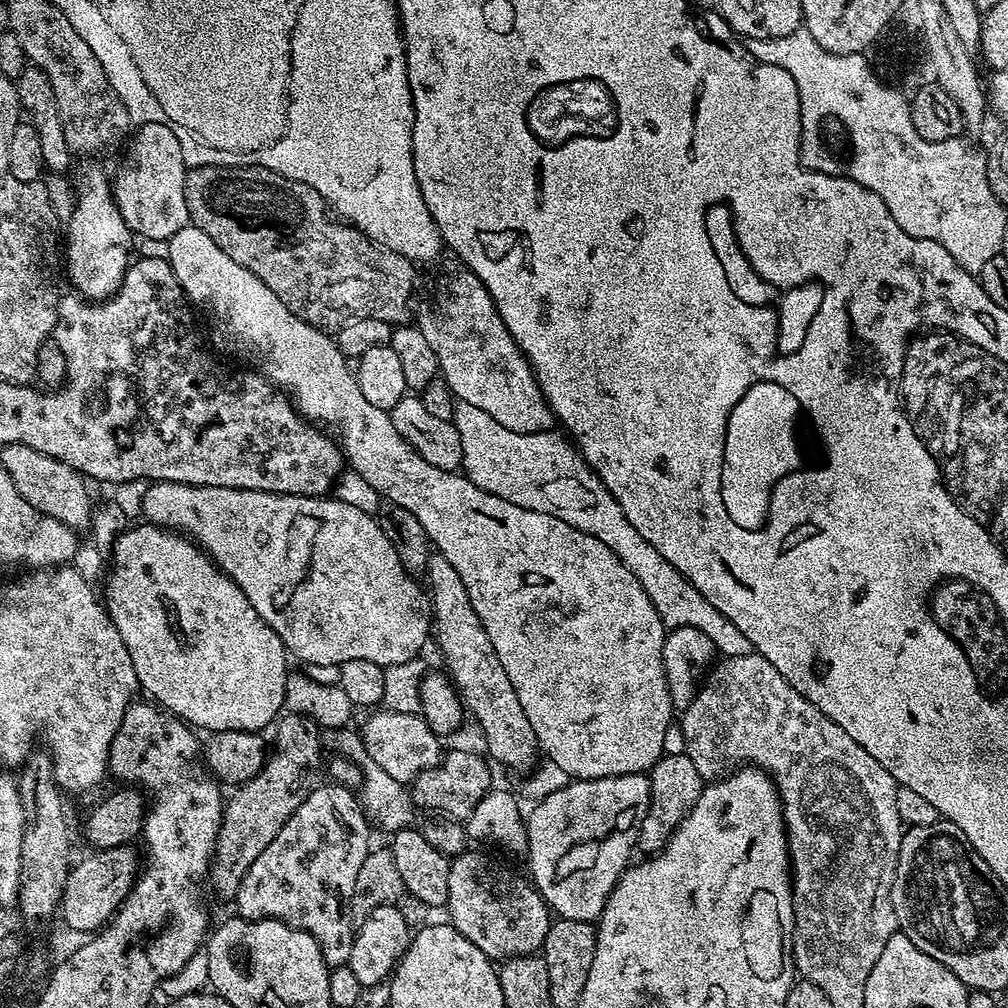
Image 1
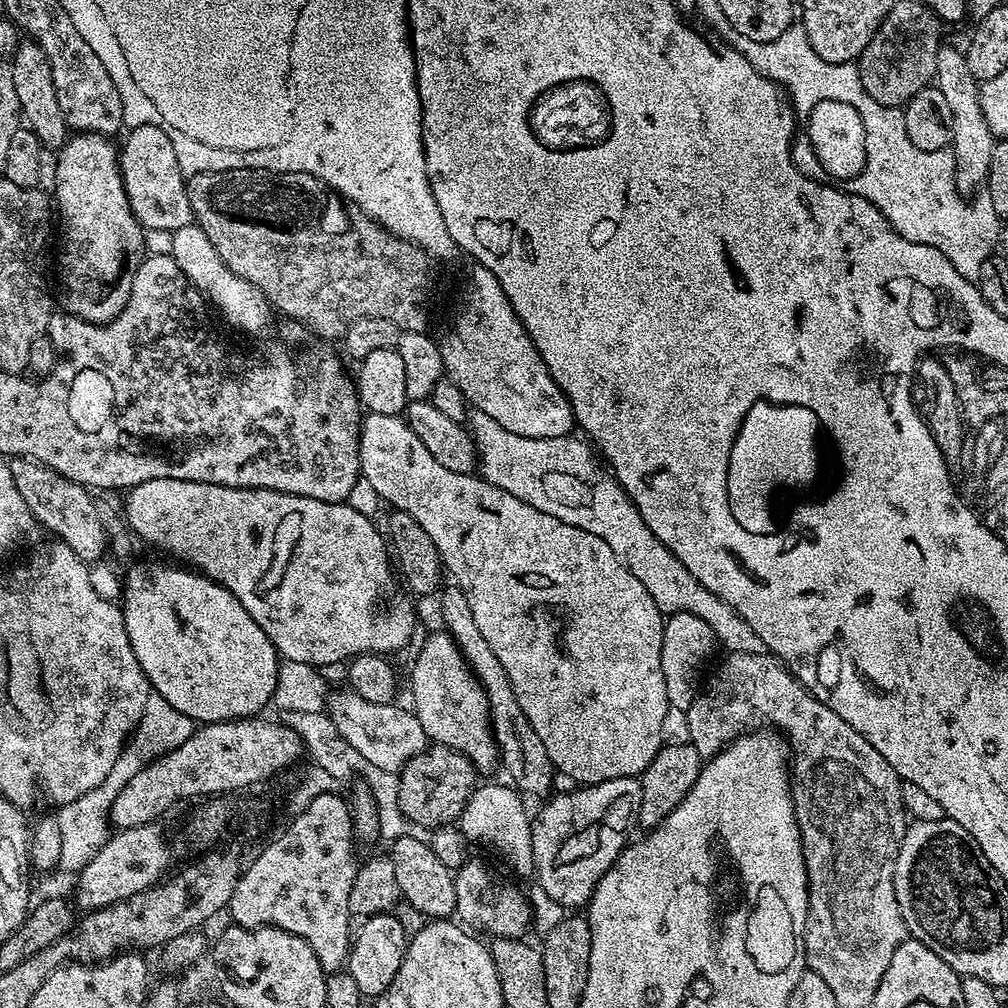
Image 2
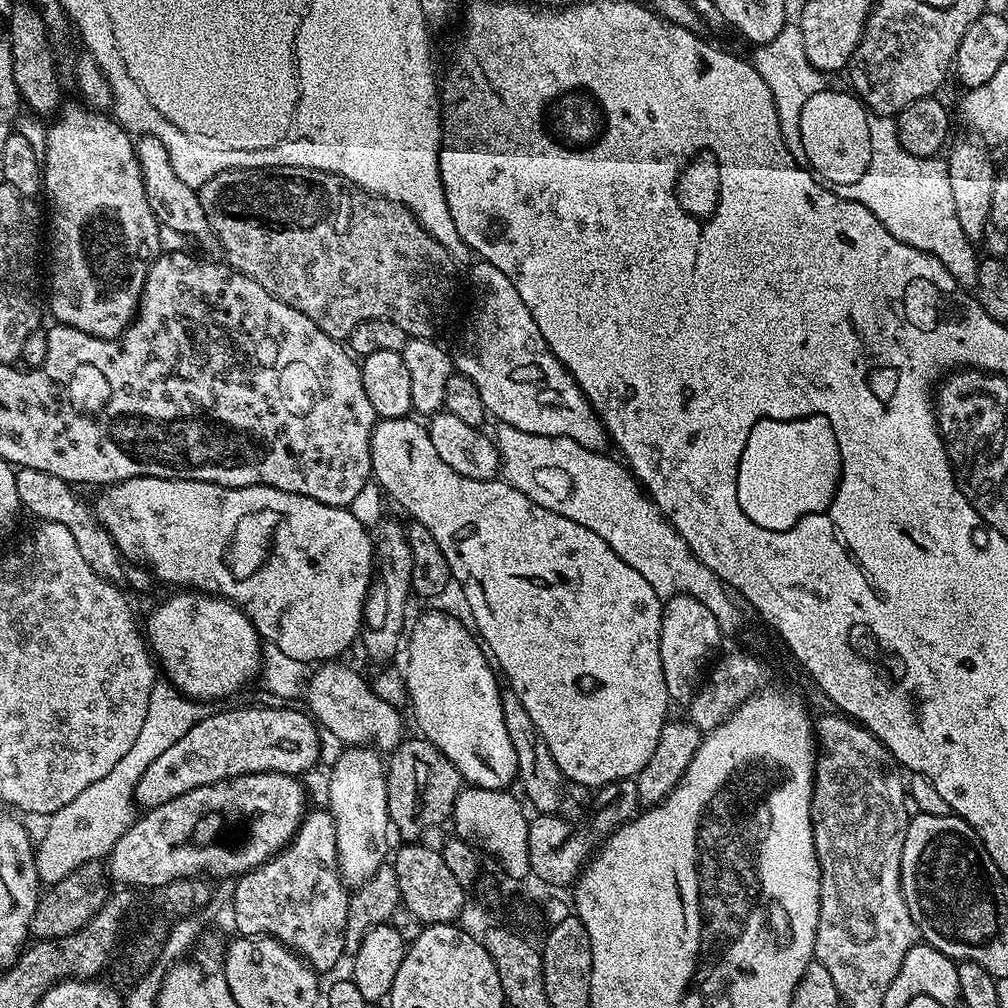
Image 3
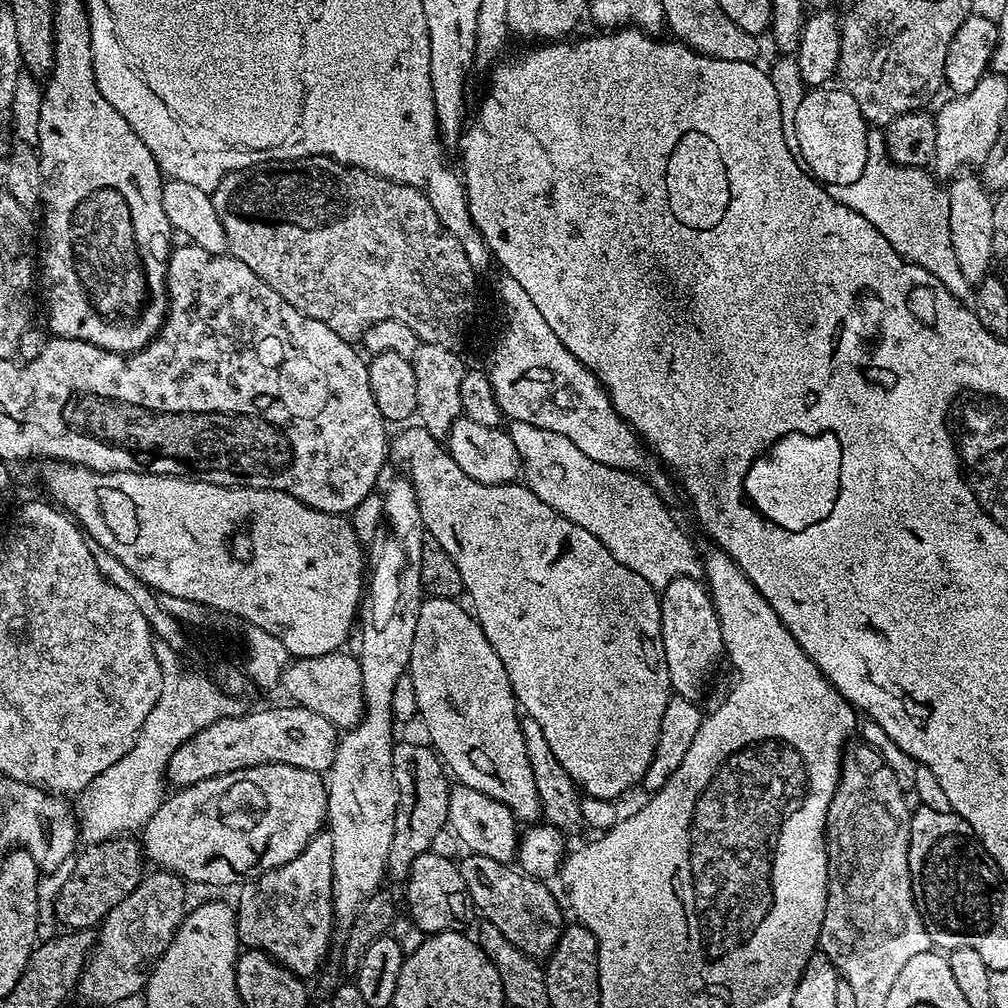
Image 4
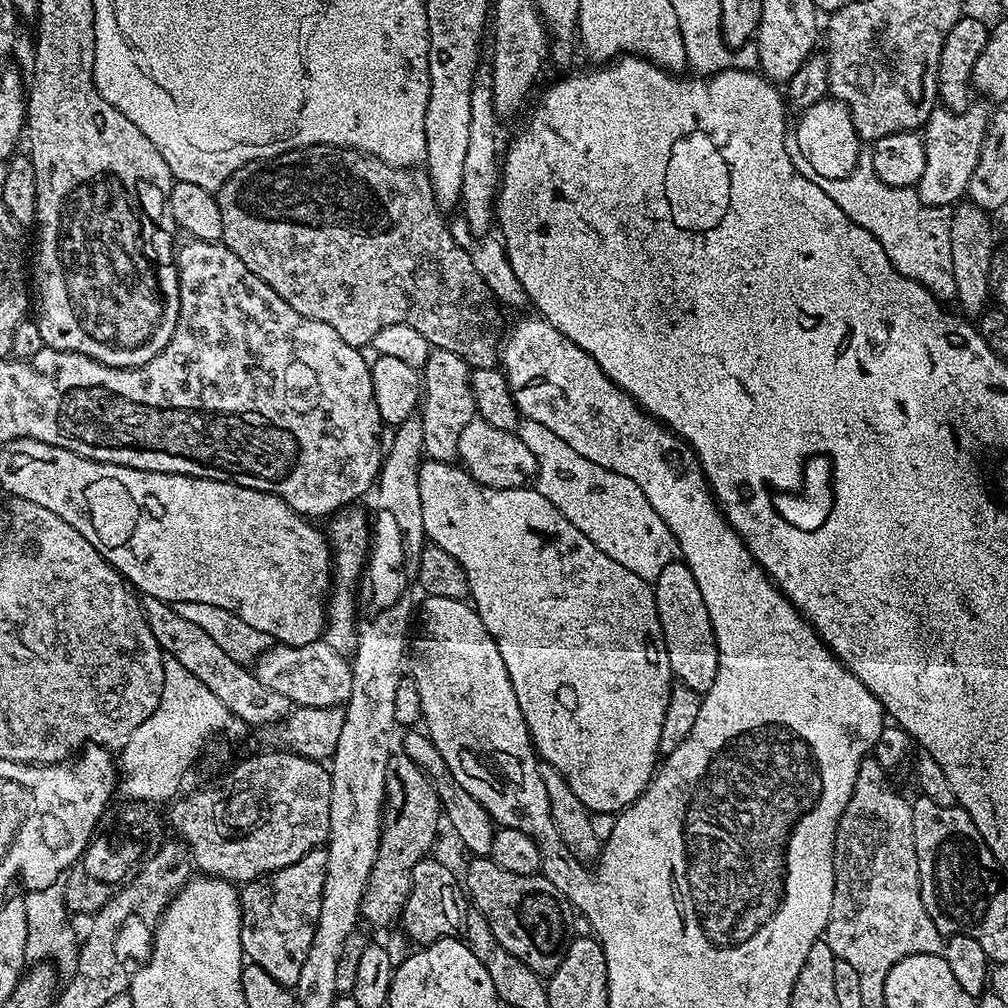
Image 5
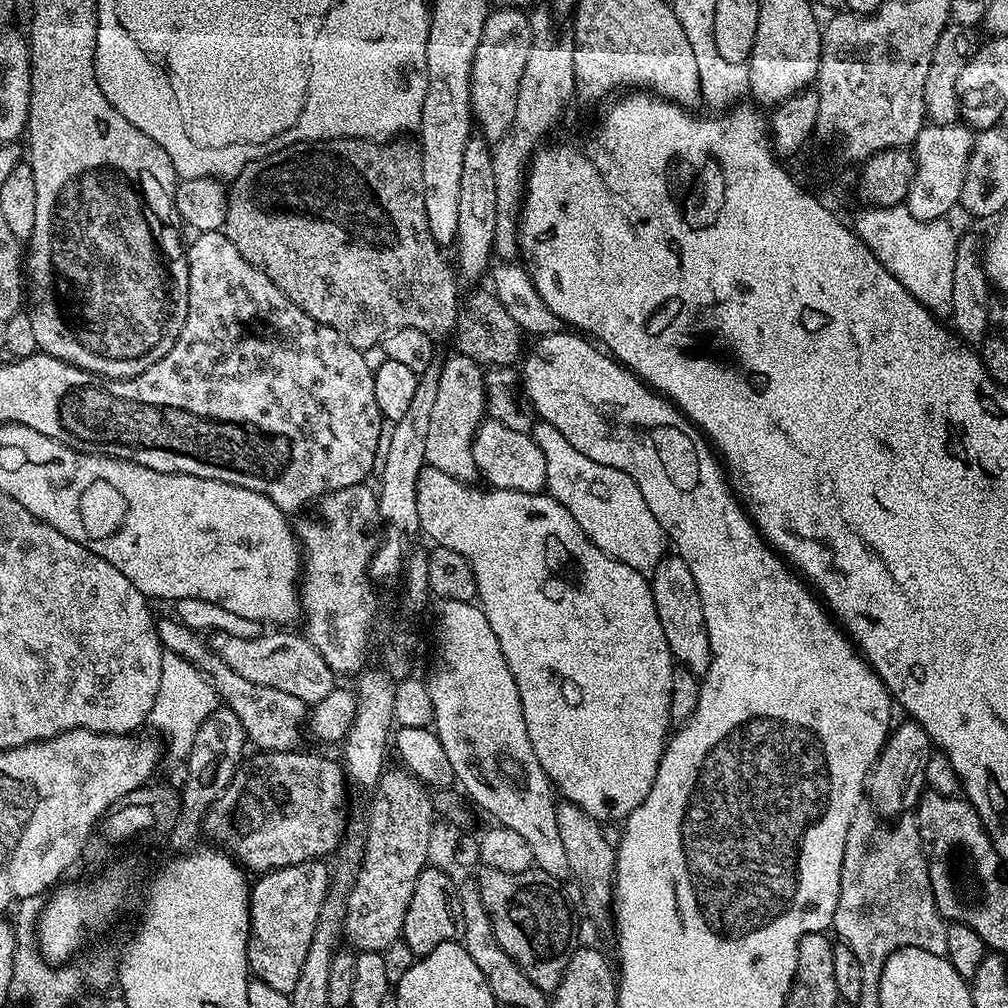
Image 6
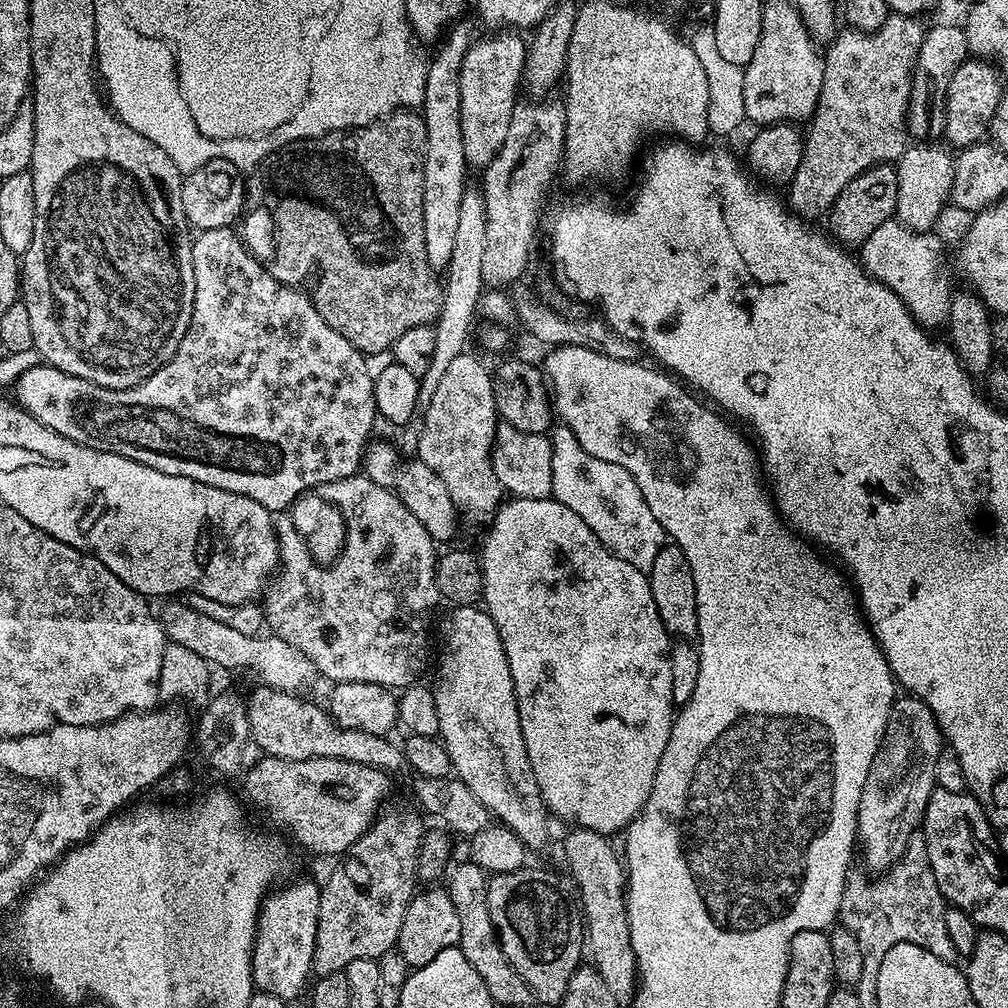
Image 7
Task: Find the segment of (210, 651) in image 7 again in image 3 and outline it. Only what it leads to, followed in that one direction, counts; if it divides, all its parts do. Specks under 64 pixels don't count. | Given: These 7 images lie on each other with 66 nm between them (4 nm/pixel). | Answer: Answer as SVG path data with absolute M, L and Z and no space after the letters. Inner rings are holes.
M344 662L321 663L315 669L317 672L309 675L307 711L324 730L340 738L345 746L371 745L381 753L391 753L406 736L401 709L390 706L390 702L382 702L367 679L364 681L354 669L340 663Z

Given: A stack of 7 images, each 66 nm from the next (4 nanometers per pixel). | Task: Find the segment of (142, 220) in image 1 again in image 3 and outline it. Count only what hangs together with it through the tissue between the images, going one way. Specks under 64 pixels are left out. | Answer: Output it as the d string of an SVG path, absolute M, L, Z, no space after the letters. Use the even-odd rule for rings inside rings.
M142 136L135 141L136 157L142 170L144 179L144 189L148 195L153 209L163 227L172 232L181 232L184 236L193 236L196 240L201 240L208 248L216 248L216 235L212 232L212 226L208 221L206 210L202 208L200 193L197 189L186 186L178 174L170 166L170 158L166 150L160 146L158 138L153 136Z

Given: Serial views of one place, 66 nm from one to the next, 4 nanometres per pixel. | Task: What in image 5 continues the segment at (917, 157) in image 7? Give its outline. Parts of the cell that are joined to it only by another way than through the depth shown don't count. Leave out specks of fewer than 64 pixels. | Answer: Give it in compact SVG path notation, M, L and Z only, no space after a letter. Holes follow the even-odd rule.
M943 106L933 108L928 123L922 129L926 146L926 170L922 170L920 175L918 191L924 204L948 208L967 193L968 183L982 154L982 142L989 119L989 113L984 113L976 106L970 106L964 112L951 112Z

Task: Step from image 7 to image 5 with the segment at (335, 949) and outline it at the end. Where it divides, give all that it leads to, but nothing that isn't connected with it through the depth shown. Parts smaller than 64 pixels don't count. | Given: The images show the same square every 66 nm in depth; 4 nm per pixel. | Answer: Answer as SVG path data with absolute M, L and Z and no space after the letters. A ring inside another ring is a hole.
M403 750L393 751L390 762L386 762L384 822L380 829L378 858L374 858L374 870L370 870L360 903L363 923L384 928L401 919L404 903L412 889L414 866L433 851L441 814L439 796L430 778Z

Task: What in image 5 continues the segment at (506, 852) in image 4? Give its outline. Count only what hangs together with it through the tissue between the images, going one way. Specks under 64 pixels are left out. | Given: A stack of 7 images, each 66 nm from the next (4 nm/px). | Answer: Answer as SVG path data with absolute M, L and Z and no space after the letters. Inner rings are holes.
M408 730L405 732L408 733L404 736L402 750L430 778L431 784L439 796L444 815L450 818L454 829L464 841L469 853L474 856L489 855L496 829L492 817L476 799L467 794L466 790L458 784L457 779L454 778L454 774L451 773L449 766L446 764L446 758L442 758L442 754L438 754L438 746L434 746L434 742L428 737L427 731Z

